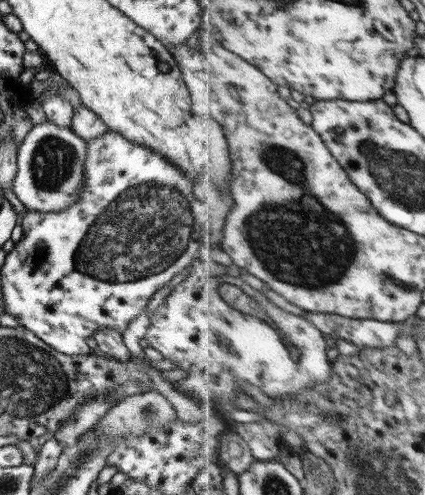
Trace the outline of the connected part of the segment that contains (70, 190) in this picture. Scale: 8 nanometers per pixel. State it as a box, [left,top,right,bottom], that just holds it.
[13,120,86,212]

